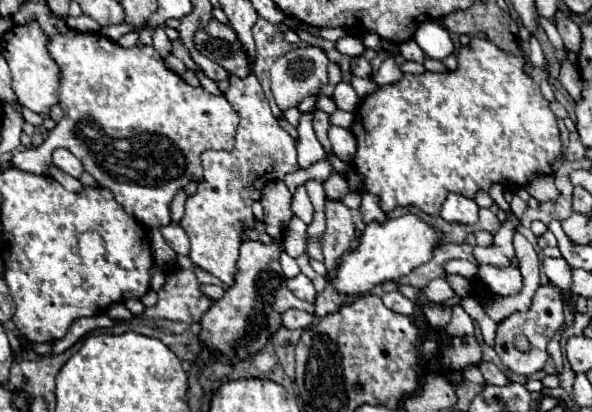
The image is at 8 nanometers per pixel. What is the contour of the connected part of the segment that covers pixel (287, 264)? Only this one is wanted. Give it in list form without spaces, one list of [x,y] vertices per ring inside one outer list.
[[[285,251],[281,253],[279,262],[283,270],[283,276],[286,277],[285,279],[291,279],[300,273],[296,260],[290,257]]]

